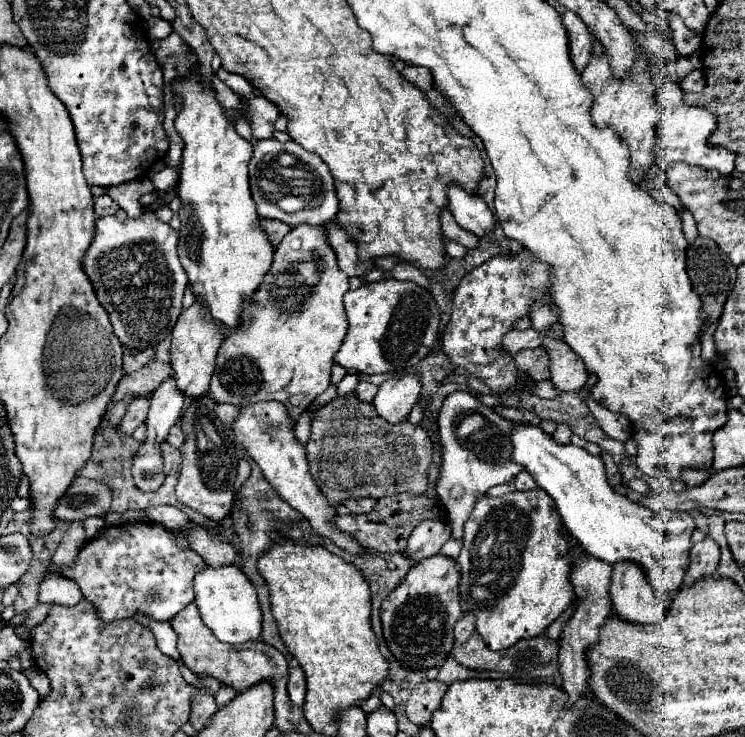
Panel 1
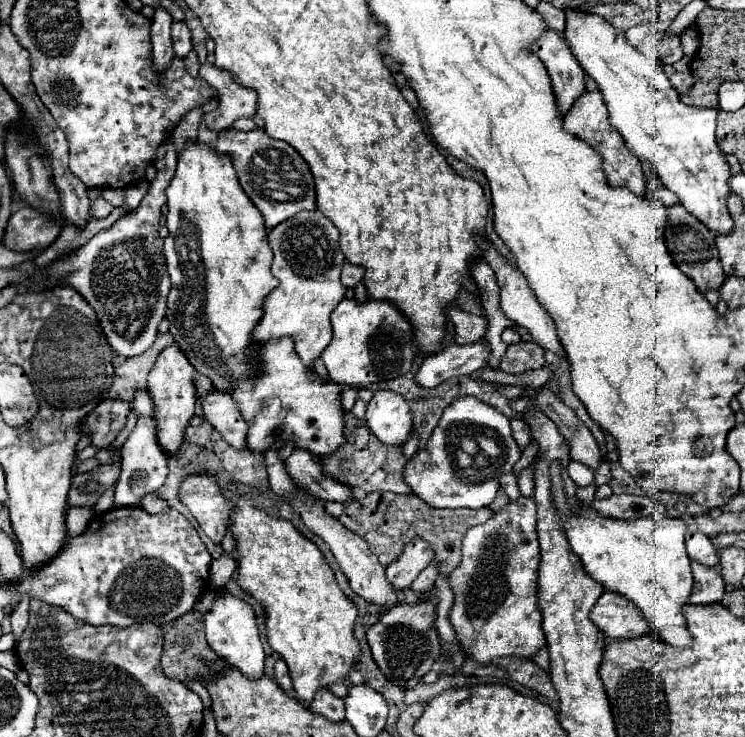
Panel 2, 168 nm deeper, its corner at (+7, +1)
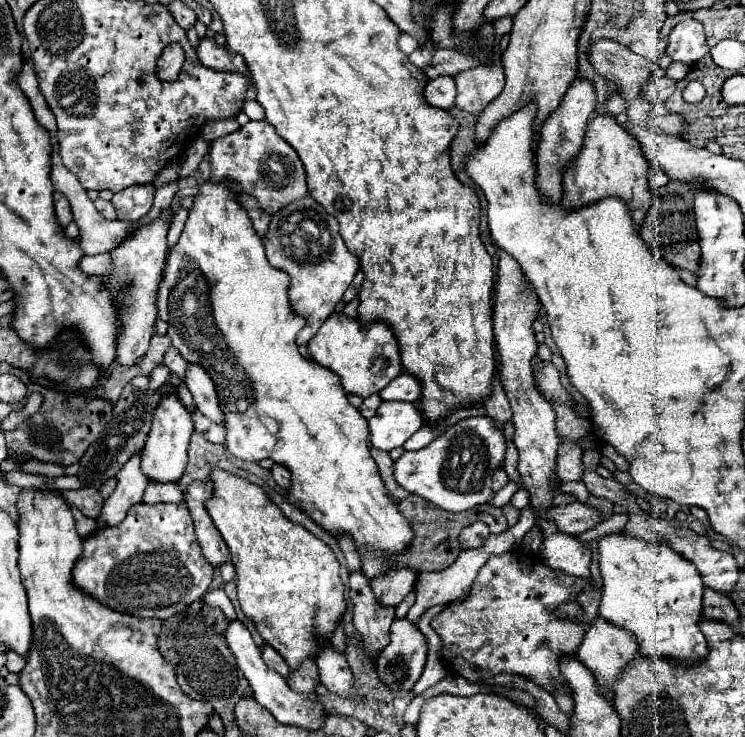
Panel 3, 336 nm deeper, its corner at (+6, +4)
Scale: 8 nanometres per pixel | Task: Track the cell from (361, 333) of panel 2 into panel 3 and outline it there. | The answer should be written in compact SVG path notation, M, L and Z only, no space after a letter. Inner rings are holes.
M343 312L331 314L327 322L319 328L319 332L313 336L311 344L307 344L307 348L317 364L329 368L341 378L347 394L357 394L361 398L377 394L403 370L397 340L387 328L387 324L375 322L367 328L361 328L359 320L347 318Z

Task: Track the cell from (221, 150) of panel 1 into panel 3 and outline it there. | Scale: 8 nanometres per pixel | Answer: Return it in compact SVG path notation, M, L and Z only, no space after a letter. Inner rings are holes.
M201 184L199 186L201 194L195 200L193 208L189 210L189 218L185 224L185 230L177 242L177 246L167 254L167 264L165 264L165 272L163 272L163 280L159 284L159 292L157 292L157 314L161 320L165 320L169 324L169 336L173 340L173 346L179 350L179 354L193 364L199 364L201 368L205 368L205 372L211 376L211 380L215 382L217 388L217 396L219 396L219 406L223 410L225 416L225 446L227 450L239 458L239 460L247 460L247 462L259 462L263 458L271 458L273 462L285 466L291 472L291 488L287 494L289 504L293 504L295 508L299 508L301 512L305 512L317 526L321 526L325 532L329 532L331 536L351 536L355 542L355 548L361 554L361 566L363 566L363 574L367 578L381 578L385 576L389 570L399 568L399 564L395 564L393 556L403 554L413 540L413 528L409 524L409 520L399 512L397 508L397 500L391 498L385 490L385 484L379 476L377 464L371 458L369 452L369 424L367 420L359 414L357 408L353 408L343 392L343 386L339 384L339 376L335 376L335 372L315 364L313 360L307 360L299 354L295 338L299 334L299 330L305 326L305 318L299 316L297 312L293 312L291 308L291 300L287 296L287 288L289 288L289 276L283 270L277 270L269 264L269 260L265 258L265 246L263 240L259 236L255 236L255 230L251 228L251 220L247 220L247 212L243 212L243 208L239 208L239 204L235 204L235 190L231 188L223 188L223 184Z

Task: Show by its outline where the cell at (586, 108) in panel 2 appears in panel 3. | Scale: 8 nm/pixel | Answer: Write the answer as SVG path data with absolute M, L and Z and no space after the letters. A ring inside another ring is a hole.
M599 114L593 120L589 120L583 148L579 156L569 164L563 176L563 204L561 206L565 210L579 210L581 206L589 206L609 196L621 198L627 204L633 224L639 230L651 206L649 164L639 152L635 138L627 134L627 130L619 126L613 116Z

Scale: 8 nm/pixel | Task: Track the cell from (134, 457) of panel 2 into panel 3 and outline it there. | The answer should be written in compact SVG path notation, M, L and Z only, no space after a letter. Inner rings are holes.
M135 454L117 474L117 488L115 492L105 500L103 510L97 518L97 528L95 530L103 530L109 526L117 526L125 516L127 510L143 500L143 492L145 486L149 484L149 480L143 476L141 472L141 454Z

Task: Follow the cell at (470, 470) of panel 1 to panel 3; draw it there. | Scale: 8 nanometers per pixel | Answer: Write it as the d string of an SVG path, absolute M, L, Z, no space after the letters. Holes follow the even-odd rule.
M489 416L463 418L447 428L429 446L405 452L395 462L395 480L411 494L447 508L447 512L465 512L477 504L485 504L493 498L491 476L495 468L501 468L505 458L505 436L493 428Z

